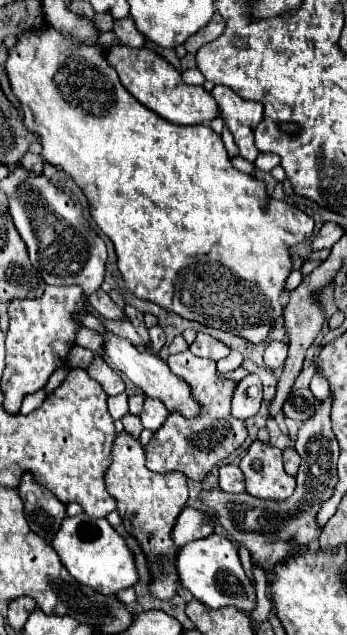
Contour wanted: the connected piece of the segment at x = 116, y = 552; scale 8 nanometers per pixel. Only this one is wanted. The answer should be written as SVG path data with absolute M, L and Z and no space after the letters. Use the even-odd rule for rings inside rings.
M85 512L77 516L65 516L51 540L51 546L59 554L61 564L79 584L91 586L101 594L117 594L119 590L137 582L133 554L127 548L125 540L109 526L105 518L93 520Z

